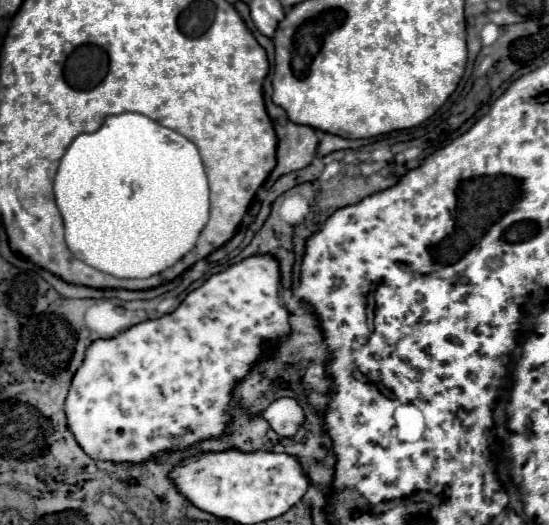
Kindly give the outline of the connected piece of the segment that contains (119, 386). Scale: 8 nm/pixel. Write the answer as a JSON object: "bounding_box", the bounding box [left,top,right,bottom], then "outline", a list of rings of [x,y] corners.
{"bounding_box":[66,256,290,464],"outline":[[[250,256],[210,276],[174,312],[140,322],[114,338],[92,342],[66,400],[68,426],[84,452],[94,460],[136,464],[160,452],[186,448],[204,438],[220,436],[228,422],[226,412],[234,384],[262,356],[262,342],[276,342],[282,334],[290,332],[288,310],[280,304],[278,286],[278,262],[270,256]]]}

